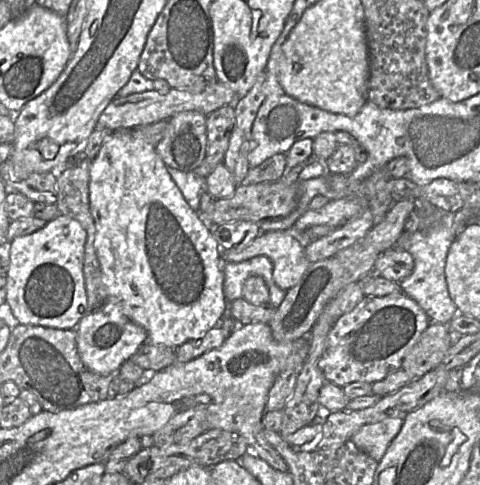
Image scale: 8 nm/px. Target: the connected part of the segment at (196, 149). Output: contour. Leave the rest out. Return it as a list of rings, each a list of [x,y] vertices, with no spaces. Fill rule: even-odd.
[[[197,111],[179,112],[167,120],[168,126],[156,151],[167,167],[192,172],[206,155],[207,116]]]

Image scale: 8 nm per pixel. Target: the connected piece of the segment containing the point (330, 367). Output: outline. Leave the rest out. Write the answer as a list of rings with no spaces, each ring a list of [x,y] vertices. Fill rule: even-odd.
[[[392,293],[384,297],[365,296],[349,312],[342,315],[327,335],[325,352],[319,361],[326,382],[340,387],[353,382],[374,383],[401,369],[403,359],[431,324],[427,313],[405,293]]]

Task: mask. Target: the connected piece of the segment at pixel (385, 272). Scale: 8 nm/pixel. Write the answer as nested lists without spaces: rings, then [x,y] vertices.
[[[390,249],[375,260],[373,272],[389,281],[399,283],[414,269],[414,259],[403,249]]]

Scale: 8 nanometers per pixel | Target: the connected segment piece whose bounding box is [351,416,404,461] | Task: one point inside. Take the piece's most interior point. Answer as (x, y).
(374, 439)

